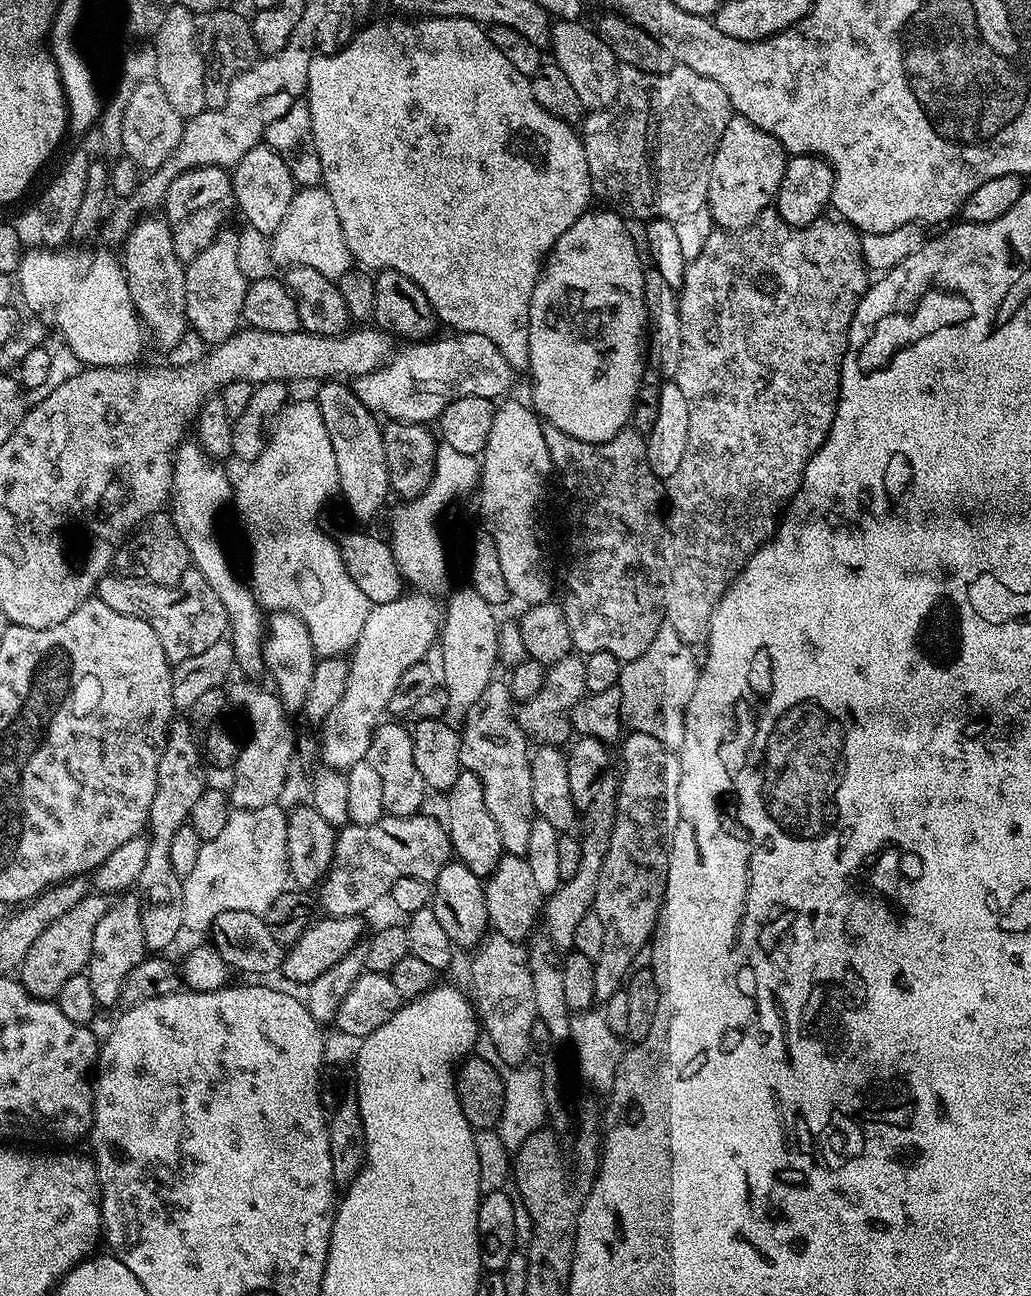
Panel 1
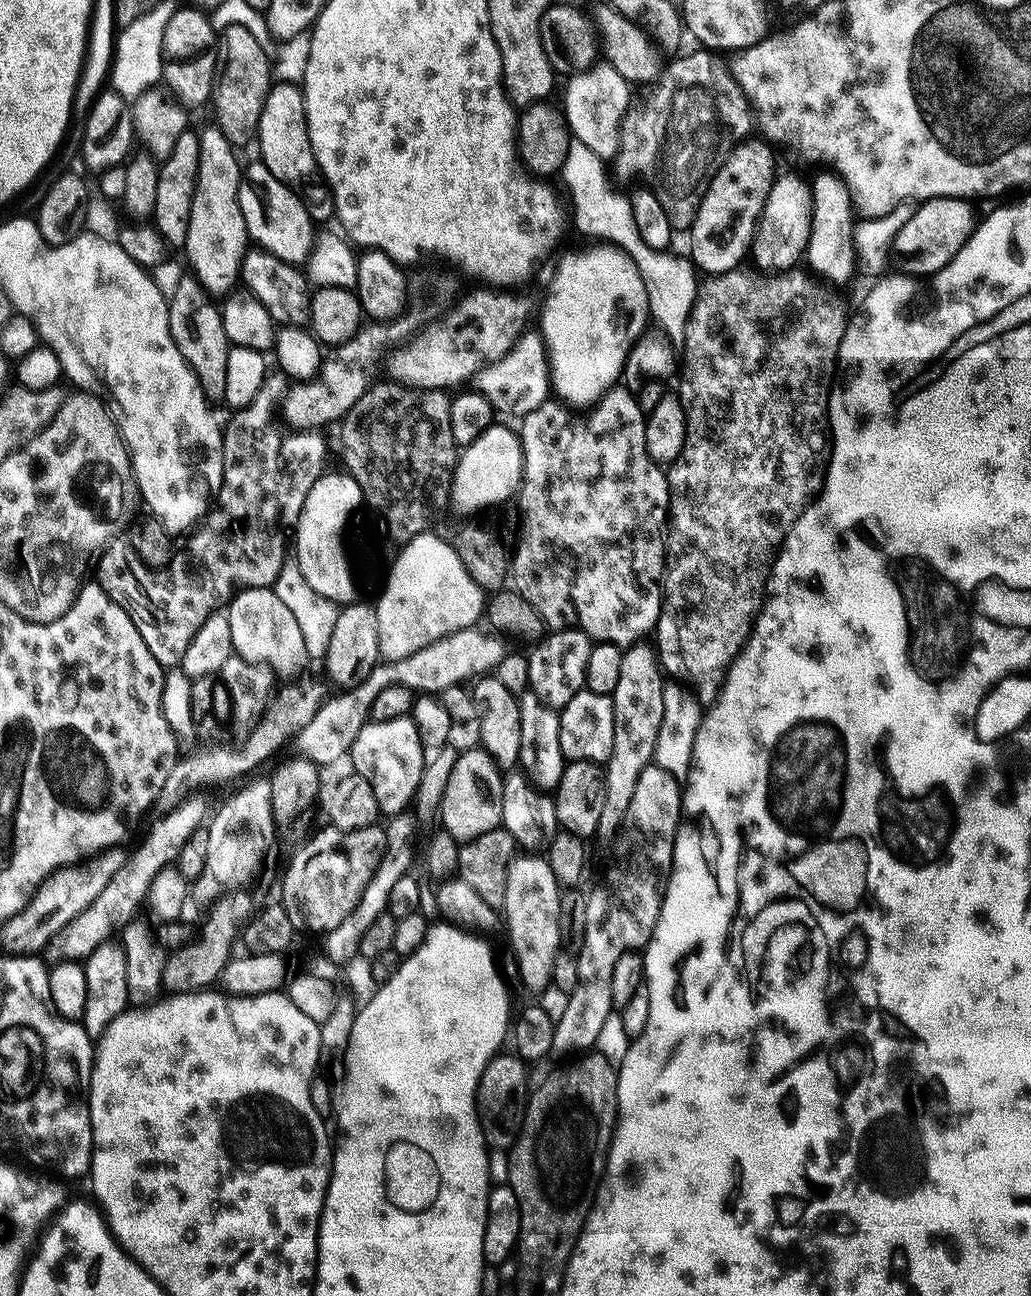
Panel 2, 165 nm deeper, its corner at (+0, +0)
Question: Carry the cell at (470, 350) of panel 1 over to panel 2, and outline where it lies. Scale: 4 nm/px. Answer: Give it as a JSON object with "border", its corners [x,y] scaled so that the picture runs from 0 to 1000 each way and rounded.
{"border":[[[512,255],[505,258],[484,276],[465,285],[461,288],[461,302],[476,310],[482,319],[493,318],[500,312],[501,322],[507,323],[514,316],[527,312],[533,306],[533,292],[530,282],[530,269],[528,263],[519,255]]]}

